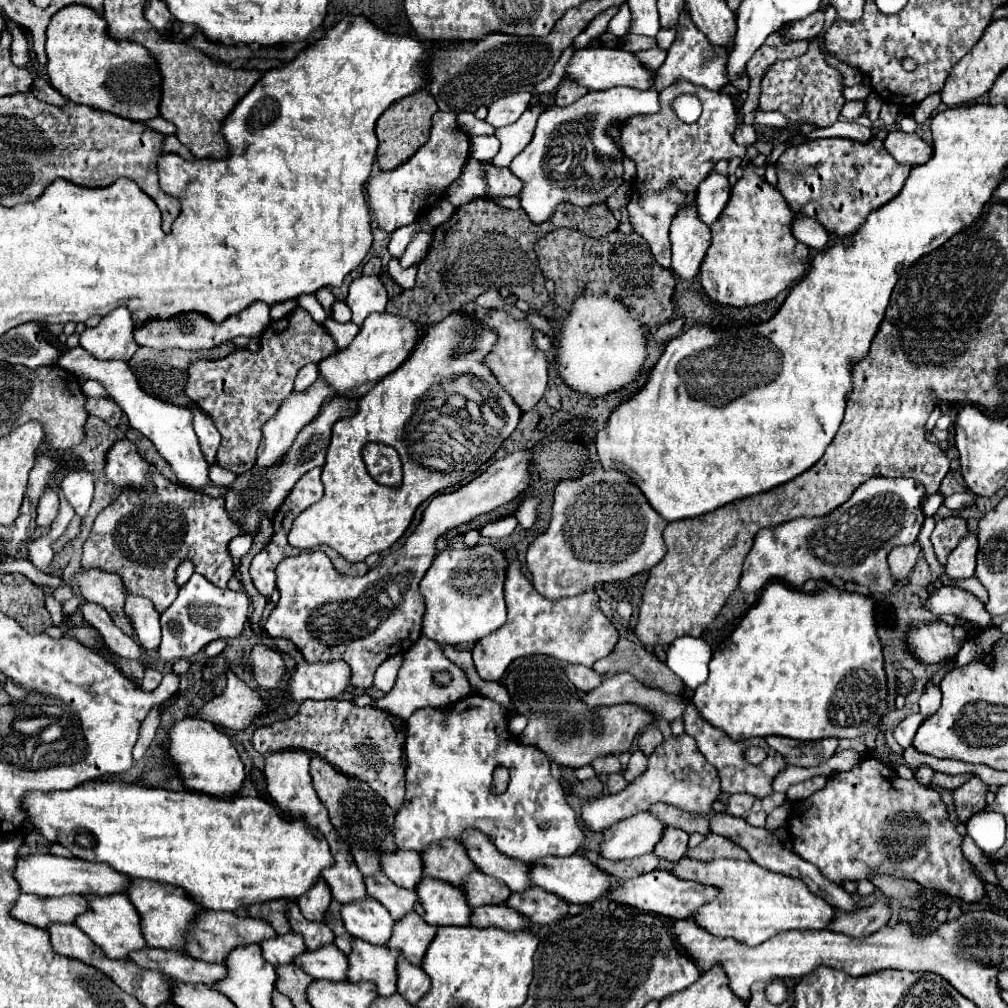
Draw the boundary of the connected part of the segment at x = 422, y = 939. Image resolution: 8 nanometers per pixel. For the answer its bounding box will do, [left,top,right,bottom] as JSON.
[388,911,436,965]

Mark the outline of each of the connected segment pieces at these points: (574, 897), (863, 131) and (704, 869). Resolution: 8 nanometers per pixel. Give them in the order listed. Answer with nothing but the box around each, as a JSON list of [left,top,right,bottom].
[[530,855,612,905],[808,121,874,143],[672,859,836,947]]

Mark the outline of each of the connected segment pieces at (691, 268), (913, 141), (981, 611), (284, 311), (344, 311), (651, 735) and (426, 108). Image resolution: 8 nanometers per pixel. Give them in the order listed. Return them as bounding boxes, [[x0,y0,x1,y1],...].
[[670,207,710,279],[884,131,932,165],[924,585,990,627],[270,299,296,321],[332,301,352,323],[638,727,662,755],[376,91,438,171]]

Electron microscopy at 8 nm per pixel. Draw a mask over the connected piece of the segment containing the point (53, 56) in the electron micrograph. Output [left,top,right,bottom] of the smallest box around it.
[46,7,160,121]

